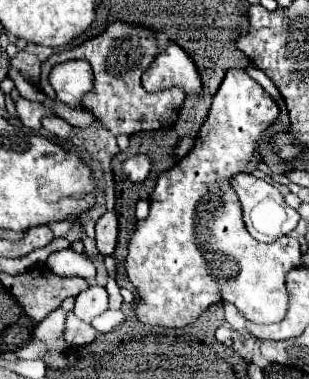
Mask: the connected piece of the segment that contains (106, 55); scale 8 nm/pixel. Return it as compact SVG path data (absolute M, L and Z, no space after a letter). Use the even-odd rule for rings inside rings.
M110 21L100 35L76 45L74 49L50 55L42 63L40 89L48 97L56 97L52 85L48 83L50 69L56 63L64 63L70 59L86 59L90 61L94 69L94 87L90 93L82 97L82 107L90 111L96 117L96 121L100 121L114 137L172 127L186 99L184 91L180 87L178 89L170 87L170 89L162 89L156 93L148 93L140 81L142 73L150 67L150 61L156 59L158 55L156 51L158 51L158 43L156 43L156 33L152 29L144 25L126 23L126 21Z

